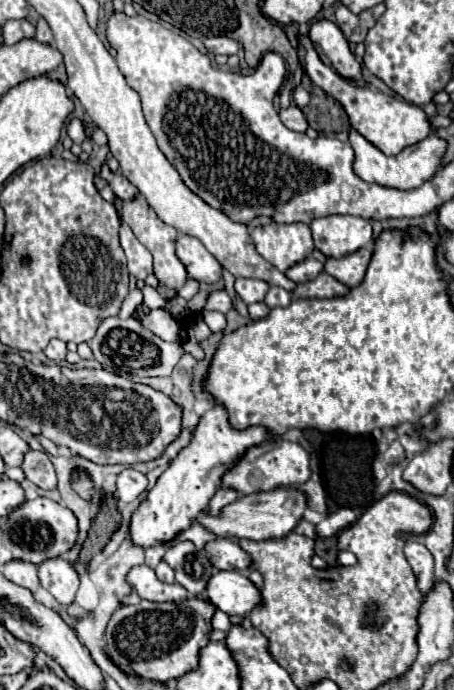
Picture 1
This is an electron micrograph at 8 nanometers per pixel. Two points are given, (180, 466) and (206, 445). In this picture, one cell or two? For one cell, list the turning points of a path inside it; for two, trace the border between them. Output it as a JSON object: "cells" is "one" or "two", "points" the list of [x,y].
{"cells":"one","points":[[192,452]]}

